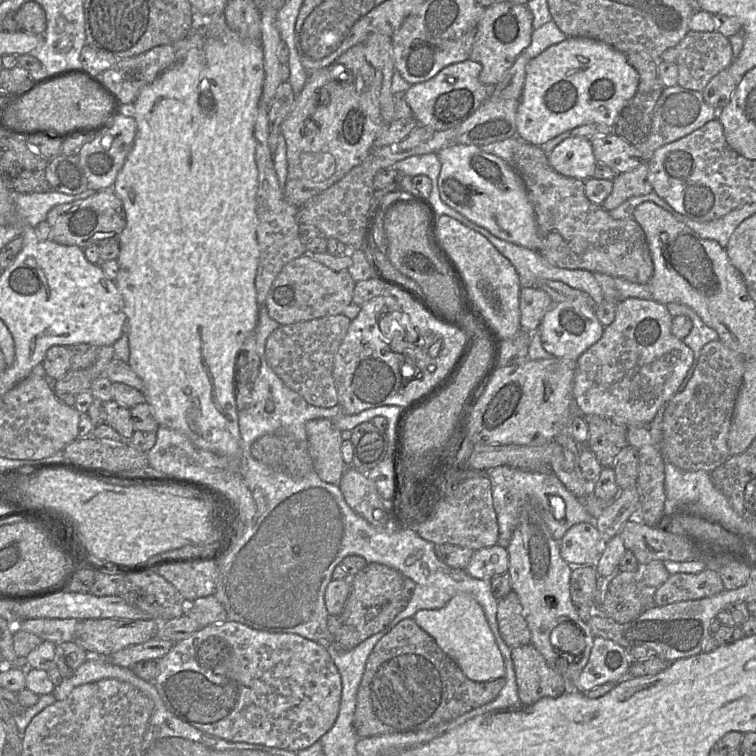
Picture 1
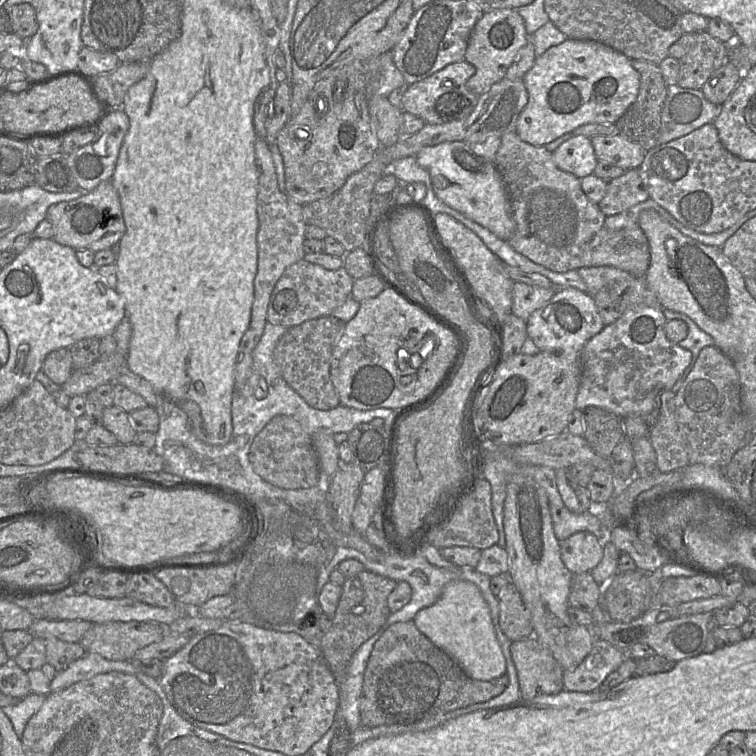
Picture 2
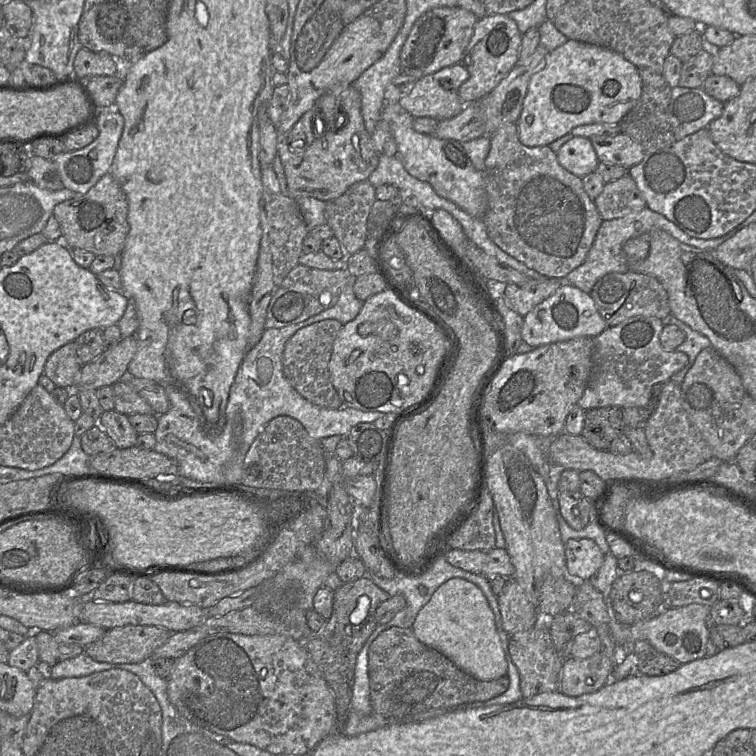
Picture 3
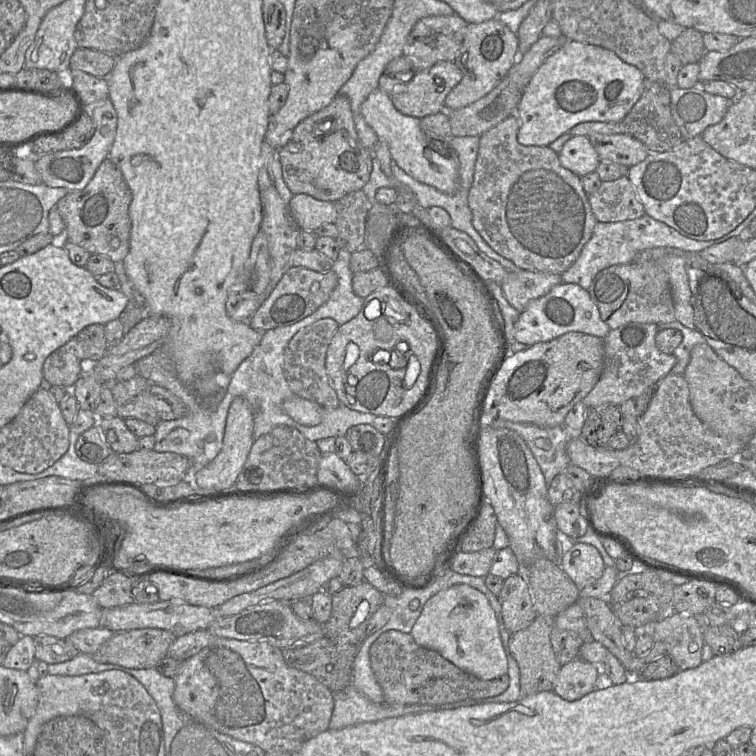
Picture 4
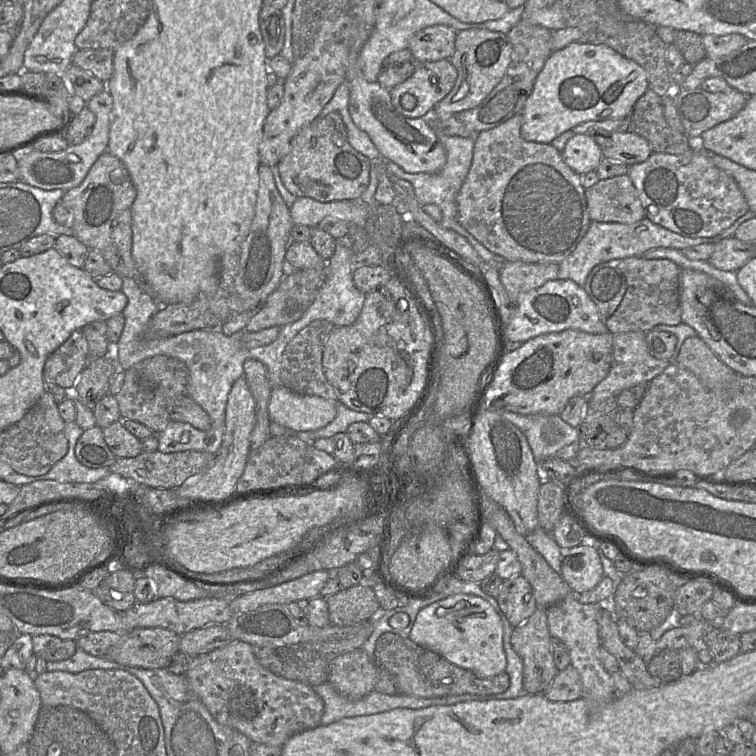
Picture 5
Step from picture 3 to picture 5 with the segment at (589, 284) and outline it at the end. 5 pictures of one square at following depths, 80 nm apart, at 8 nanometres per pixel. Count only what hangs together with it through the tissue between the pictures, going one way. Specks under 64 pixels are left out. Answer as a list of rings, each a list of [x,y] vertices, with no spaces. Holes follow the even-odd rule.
[[[748,211],[738,218],[730,227],[713,237],[686,237],[658,224],[653,223],[648,218],[633,224],[623,223],[604,223],[592,221],[587,233],[578,243],[576,248],[569,254],[560,264],[558,271],[558,279],[569,279],[583,287],[591,270],[602,263],[629,257],[640,257],[648,250],[655,248],[673,248],[682,250],[688,247],[717,243],[719,239],[731,237],[731,232],[739,227],[742,223],[749,220],[752,211]]]

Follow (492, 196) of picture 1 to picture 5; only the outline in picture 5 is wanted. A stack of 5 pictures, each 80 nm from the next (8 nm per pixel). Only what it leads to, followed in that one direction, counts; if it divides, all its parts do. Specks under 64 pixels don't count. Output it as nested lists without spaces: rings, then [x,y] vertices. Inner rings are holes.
[[[356,68],[347,70],[349,81],[348,111],[354,124],[366,132],[380,156],[392,161],[408,173],[436,173],[446,163],[446,151],[435,131],[423,118],[406,118],[406,122],[392,108],[389,90],[377,81],[368,82]]]

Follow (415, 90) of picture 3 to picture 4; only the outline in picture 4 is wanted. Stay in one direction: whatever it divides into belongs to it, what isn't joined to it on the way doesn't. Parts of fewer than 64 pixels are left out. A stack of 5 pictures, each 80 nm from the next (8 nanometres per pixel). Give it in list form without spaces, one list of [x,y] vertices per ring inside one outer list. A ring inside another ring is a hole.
[[[453,61],[439,62],[429,69],[415,71],[405,86],[391,94],[391,101],[400,113],[421,119],[445,111],[445,99],[461,78],[462,73]]]

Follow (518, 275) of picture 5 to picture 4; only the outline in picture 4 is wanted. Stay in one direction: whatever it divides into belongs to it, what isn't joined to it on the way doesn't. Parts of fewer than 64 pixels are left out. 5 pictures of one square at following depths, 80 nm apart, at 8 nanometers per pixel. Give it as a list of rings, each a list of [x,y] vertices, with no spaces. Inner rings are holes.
[[[519,269],[511,272],[501,287],[509,304],[521,313],[531,301],[546,295],[560,283],[562,283],[560,274]]]

